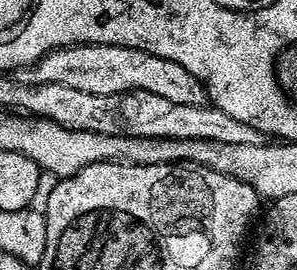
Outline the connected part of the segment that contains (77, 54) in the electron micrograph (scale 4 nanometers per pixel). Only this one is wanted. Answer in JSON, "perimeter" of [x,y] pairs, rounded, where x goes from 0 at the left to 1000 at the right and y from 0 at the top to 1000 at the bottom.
{"perimeter":[[[249,163],[242,178],[185,178],[138,222],[67,256],[74,311],[199,304],[293,333],[293,348],[401,348],[404,341],[505,341],[620,385],[694,381],[697,359],[677,300],[660,296],[603,230],[535,215],[505,193],[384,163]]]}

